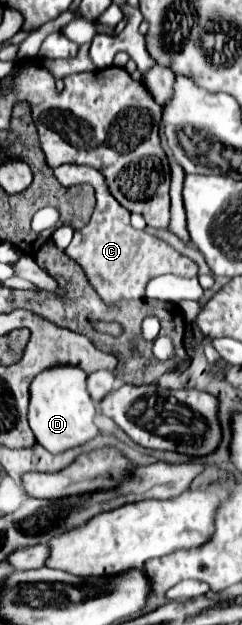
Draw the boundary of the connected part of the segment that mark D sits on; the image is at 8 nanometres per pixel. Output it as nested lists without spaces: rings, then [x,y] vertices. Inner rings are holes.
[[[56,366],[38,374],[30,386],[28,422],[36,440],[52,454],[84,446],[100,434],[98,426],[94,424],[98,408],[86,390],[86,378],[86,372],[78,366]]]

